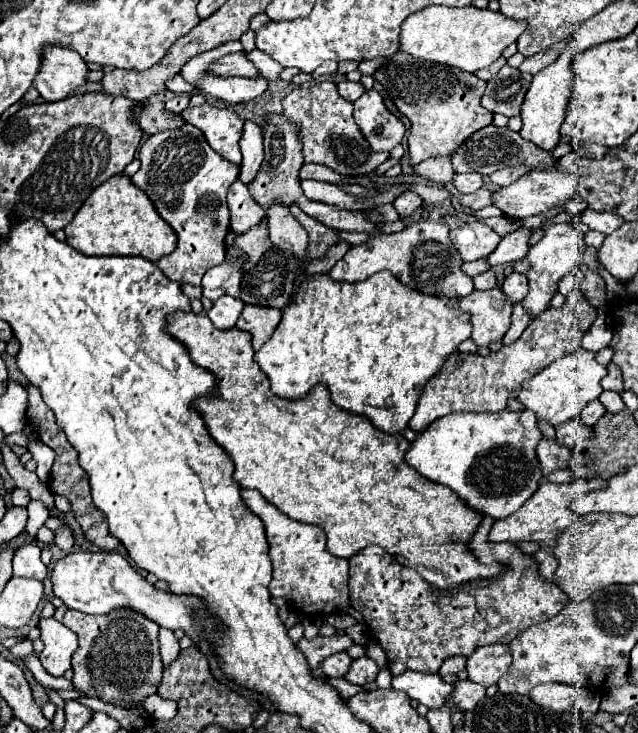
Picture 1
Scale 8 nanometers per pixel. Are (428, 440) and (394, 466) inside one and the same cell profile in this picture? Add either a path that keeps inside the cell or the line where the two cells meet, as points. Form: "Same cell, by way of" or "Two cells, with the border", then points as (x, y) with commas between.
Two cells, with the border (410, 442), (405, 455), (406, 464), (414, 468), (418, 474), (425, 476), (426, 480), (448, 486), (453, 491)

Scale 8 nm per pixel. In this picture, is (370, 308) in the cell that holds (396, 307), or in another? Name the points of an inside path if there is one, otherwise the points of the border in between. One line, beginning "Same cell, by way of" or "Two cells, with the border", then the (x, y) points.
Same cell, by way of (392, 300), (379, 310)

